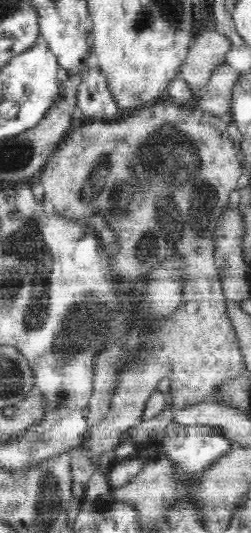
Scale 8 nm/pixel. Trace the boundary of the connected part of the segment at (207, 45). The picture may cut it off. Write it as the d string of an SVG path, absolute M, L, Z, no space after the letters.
M206 26L190 45L179 76L195 94L200 94L211 73L226 62L230 48L231 41L225 34Z

